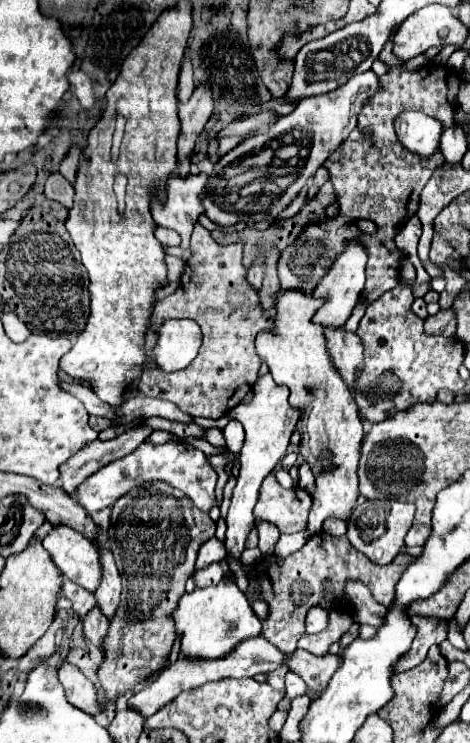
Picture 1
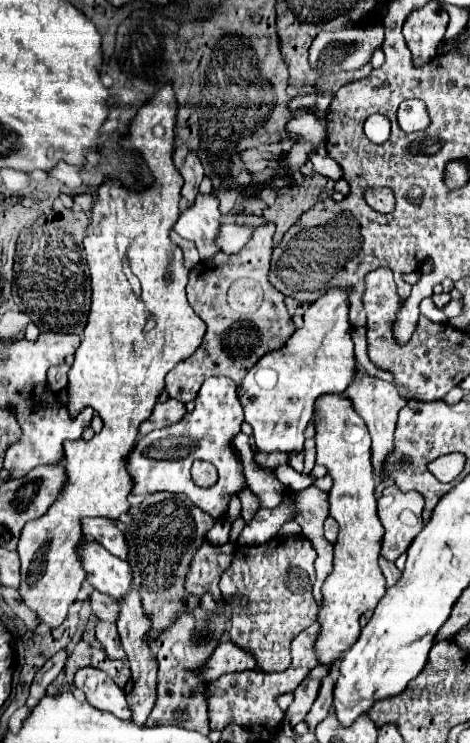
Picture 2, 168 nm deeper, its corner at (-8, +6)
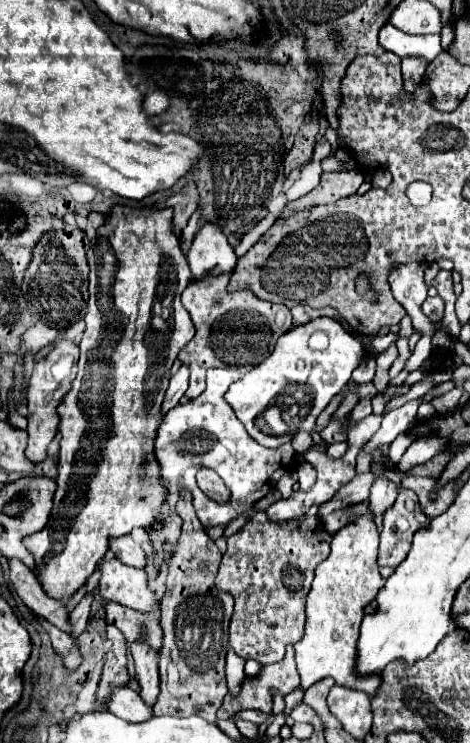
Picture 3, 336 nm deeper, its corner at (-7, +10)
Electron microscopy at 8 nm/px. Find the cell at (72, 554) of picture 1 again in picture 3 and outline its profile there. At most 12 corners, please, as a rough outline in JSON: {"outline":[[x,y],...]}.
{"outline":[[101,564],[99,594],[145,614],[159,606],[145,570]]}

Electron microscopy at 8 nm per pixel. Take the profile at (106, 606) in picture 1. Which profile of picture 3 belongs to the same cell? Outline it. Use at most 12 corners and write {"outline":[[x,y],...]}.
{"outline":[[131,644],[135,672],[145,704],[159,694],[157,652],[147,644]]}

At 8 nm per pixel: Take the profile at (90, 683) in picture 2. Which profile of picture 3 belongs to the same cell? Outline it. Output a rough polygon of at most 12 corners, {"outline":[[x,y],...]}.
{"outline":[[129,686],[117,688],[109,712],[127,722],[153,718],[153,708]]}

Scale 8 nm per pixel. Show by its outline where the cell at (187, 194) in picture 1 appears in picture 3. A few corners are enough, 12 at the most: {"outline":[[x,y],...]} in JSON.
{"outline":[[217,224],[187,254],[193,278],[233,272],[237,256]]}

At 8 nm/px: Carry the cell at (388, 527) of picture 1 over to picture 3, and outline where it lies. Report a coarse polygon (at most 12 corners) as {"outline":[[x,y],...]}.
{"outline":[[401,488],[383,516],[377,564],[399,566],[413,534],[429,526],[417,496]]}

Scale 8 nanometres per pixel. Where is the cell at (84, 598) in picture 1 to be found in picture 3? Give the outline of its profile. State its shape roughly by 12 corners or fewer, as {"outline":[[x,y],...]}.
{"outline":[[107,602],[107,622],[127,642],[161,650],[159,614]]}

